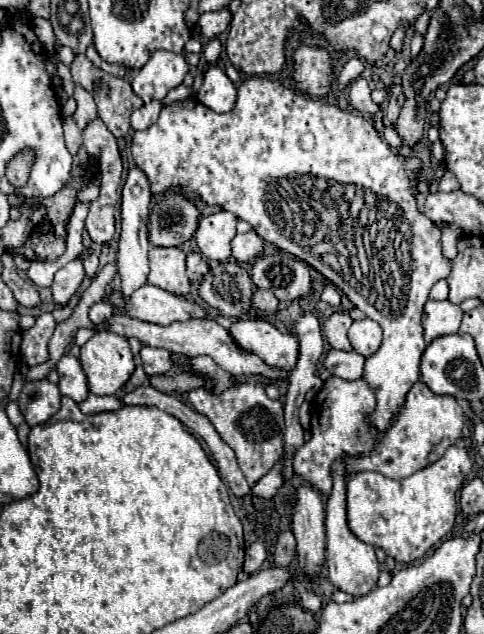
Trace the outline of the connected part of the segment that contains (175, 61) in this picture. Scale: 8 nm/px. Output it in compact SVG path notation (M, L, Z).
M154 51L152 59L134 77L132 89L144 103L152 99L162 101L168 95L168 91L182 85L186 73L188 63L182 53Z

